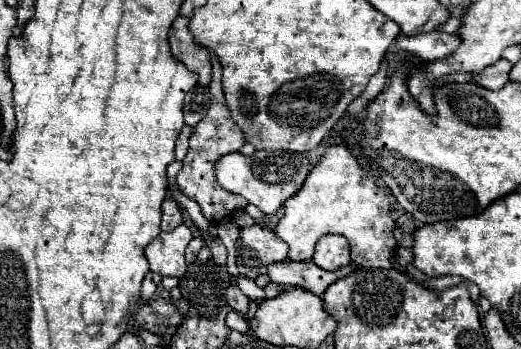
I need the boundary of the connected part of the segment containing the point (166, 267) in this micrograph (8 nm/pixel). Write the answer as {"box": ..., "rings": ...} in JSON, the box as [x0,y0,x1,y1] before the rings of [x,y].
{"box":[145,224,193,278],"rings":[[[181,224],[171,232],[161,232],[147,248],[145,256],[149,260],[151,272],[161,276],[177,276],[181,278],[187,270],[185,248],[193,238],[189,226]]]}

